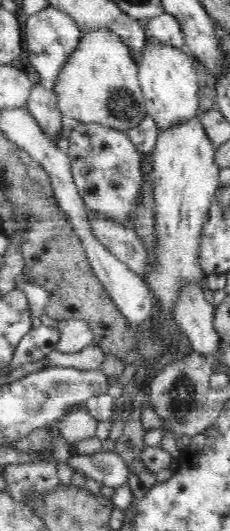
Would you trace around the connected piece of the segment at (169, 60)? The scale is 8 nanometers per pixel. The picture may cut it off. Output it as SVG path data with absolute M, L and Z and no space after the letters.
M145 30L146 42L141 54L142 62L137 67L137 80L141 85L141 92L145 101L145 113L154 117L161 130L172 126L174 123L187 121L190 117L196 116L199 110L199 87L197 75L194 69L194 63L189 54L182 52L171 44L160 42L152 36L149 36L148 30Z

